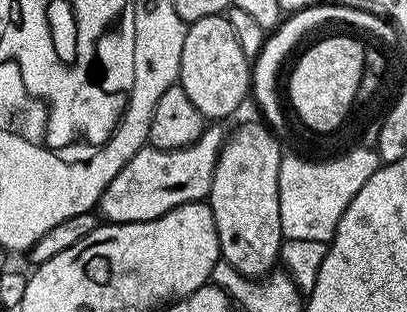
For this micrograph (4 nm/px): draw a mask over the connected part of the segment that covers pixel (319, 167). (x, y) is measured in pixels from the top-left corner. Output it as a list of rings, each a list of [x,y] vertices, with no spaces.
[[[357,145],[345,155],[329,161],[307,161],[297,155],[284,154],[278,170],[278,209],[281,212],[281,229],[285,239],[310,239],[331,242],[345,209],[361,187],[381,166],[374,148]]]

